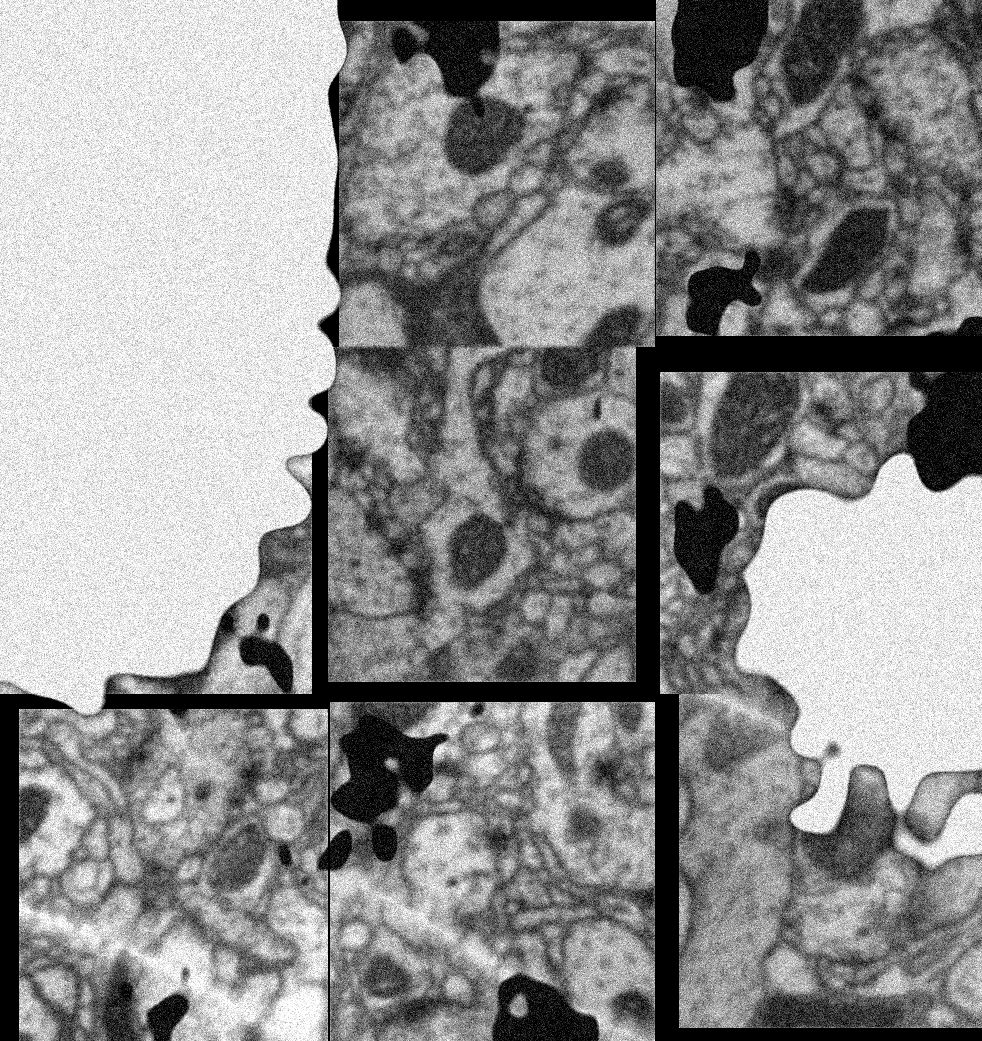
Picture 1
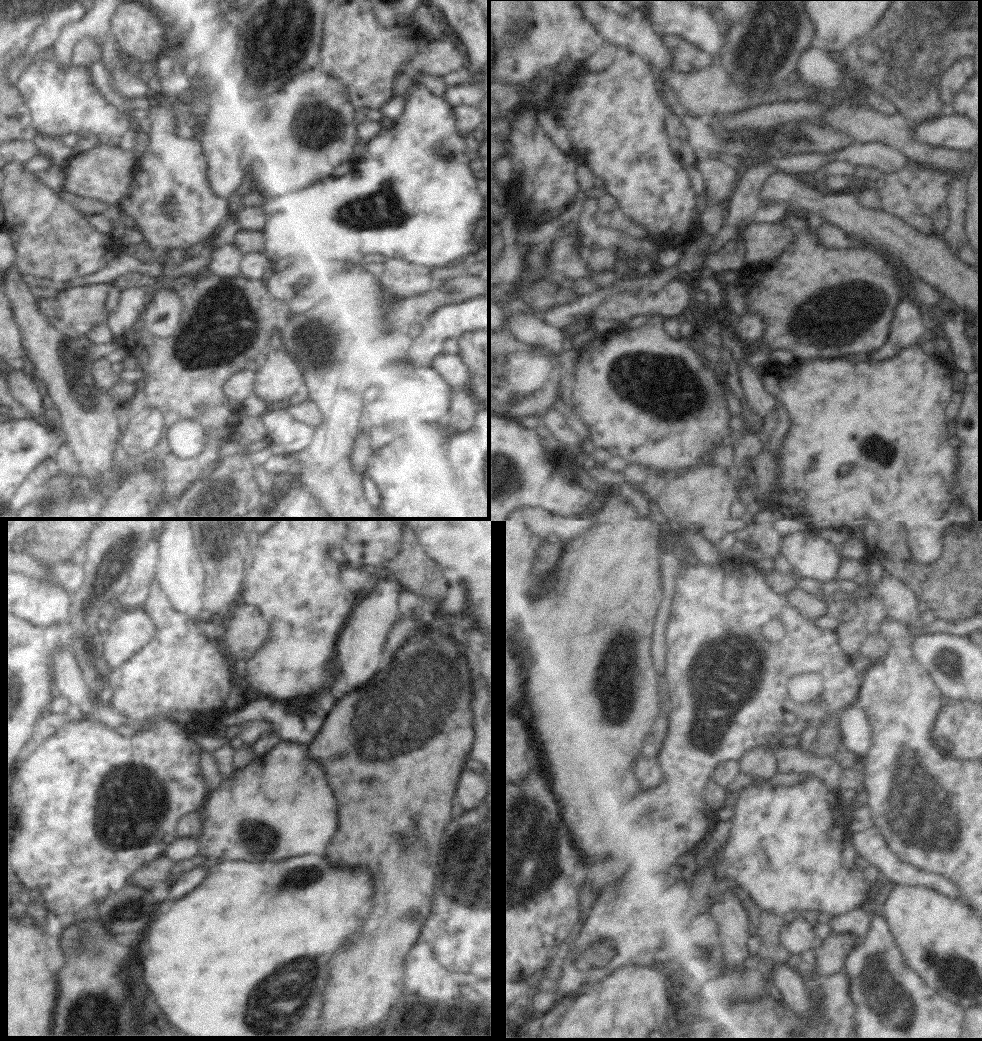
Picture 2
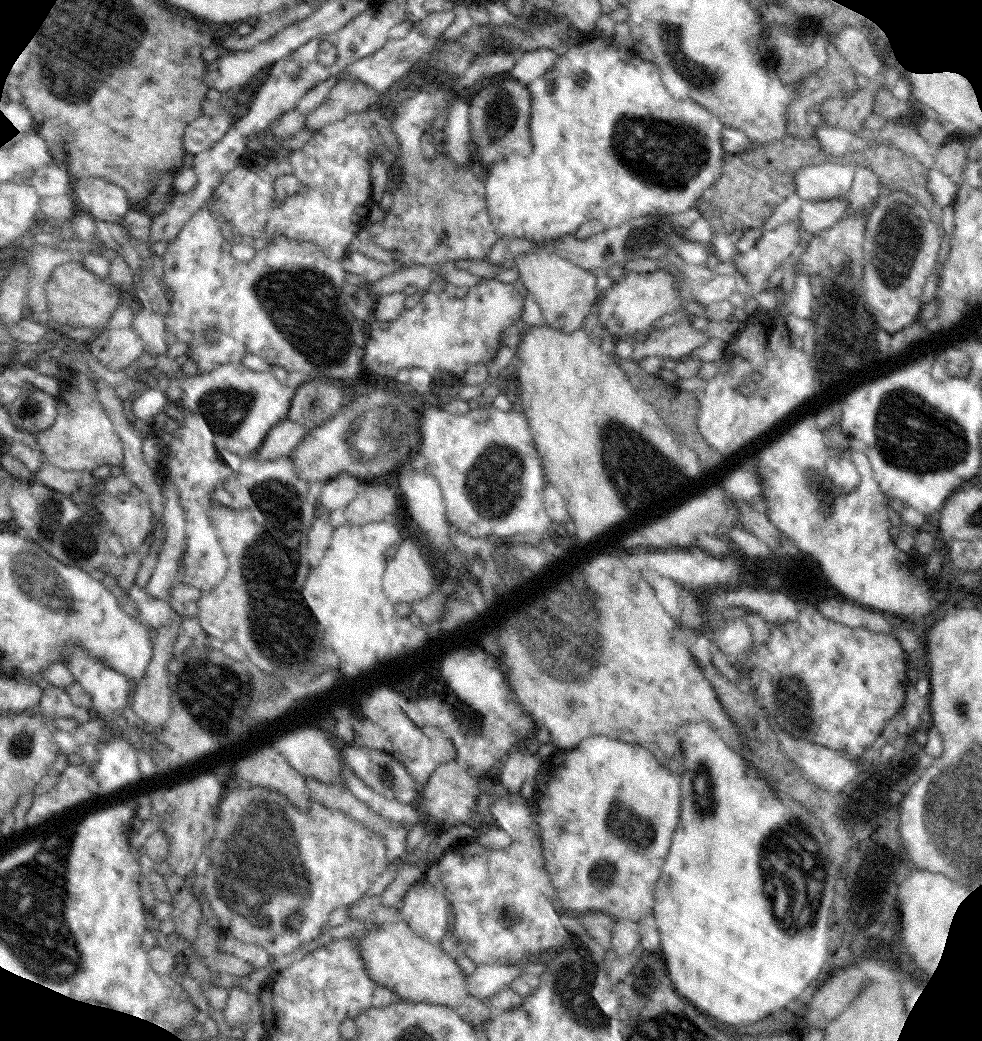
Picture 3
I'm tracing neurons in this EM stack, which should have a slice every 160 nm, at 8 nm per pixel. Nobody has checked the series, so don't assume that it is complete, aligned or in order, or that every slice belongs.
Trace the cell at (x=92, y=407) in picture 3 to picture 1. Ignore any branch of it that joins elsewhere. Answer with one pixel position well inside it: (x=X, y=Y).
(x=663, y=19)

